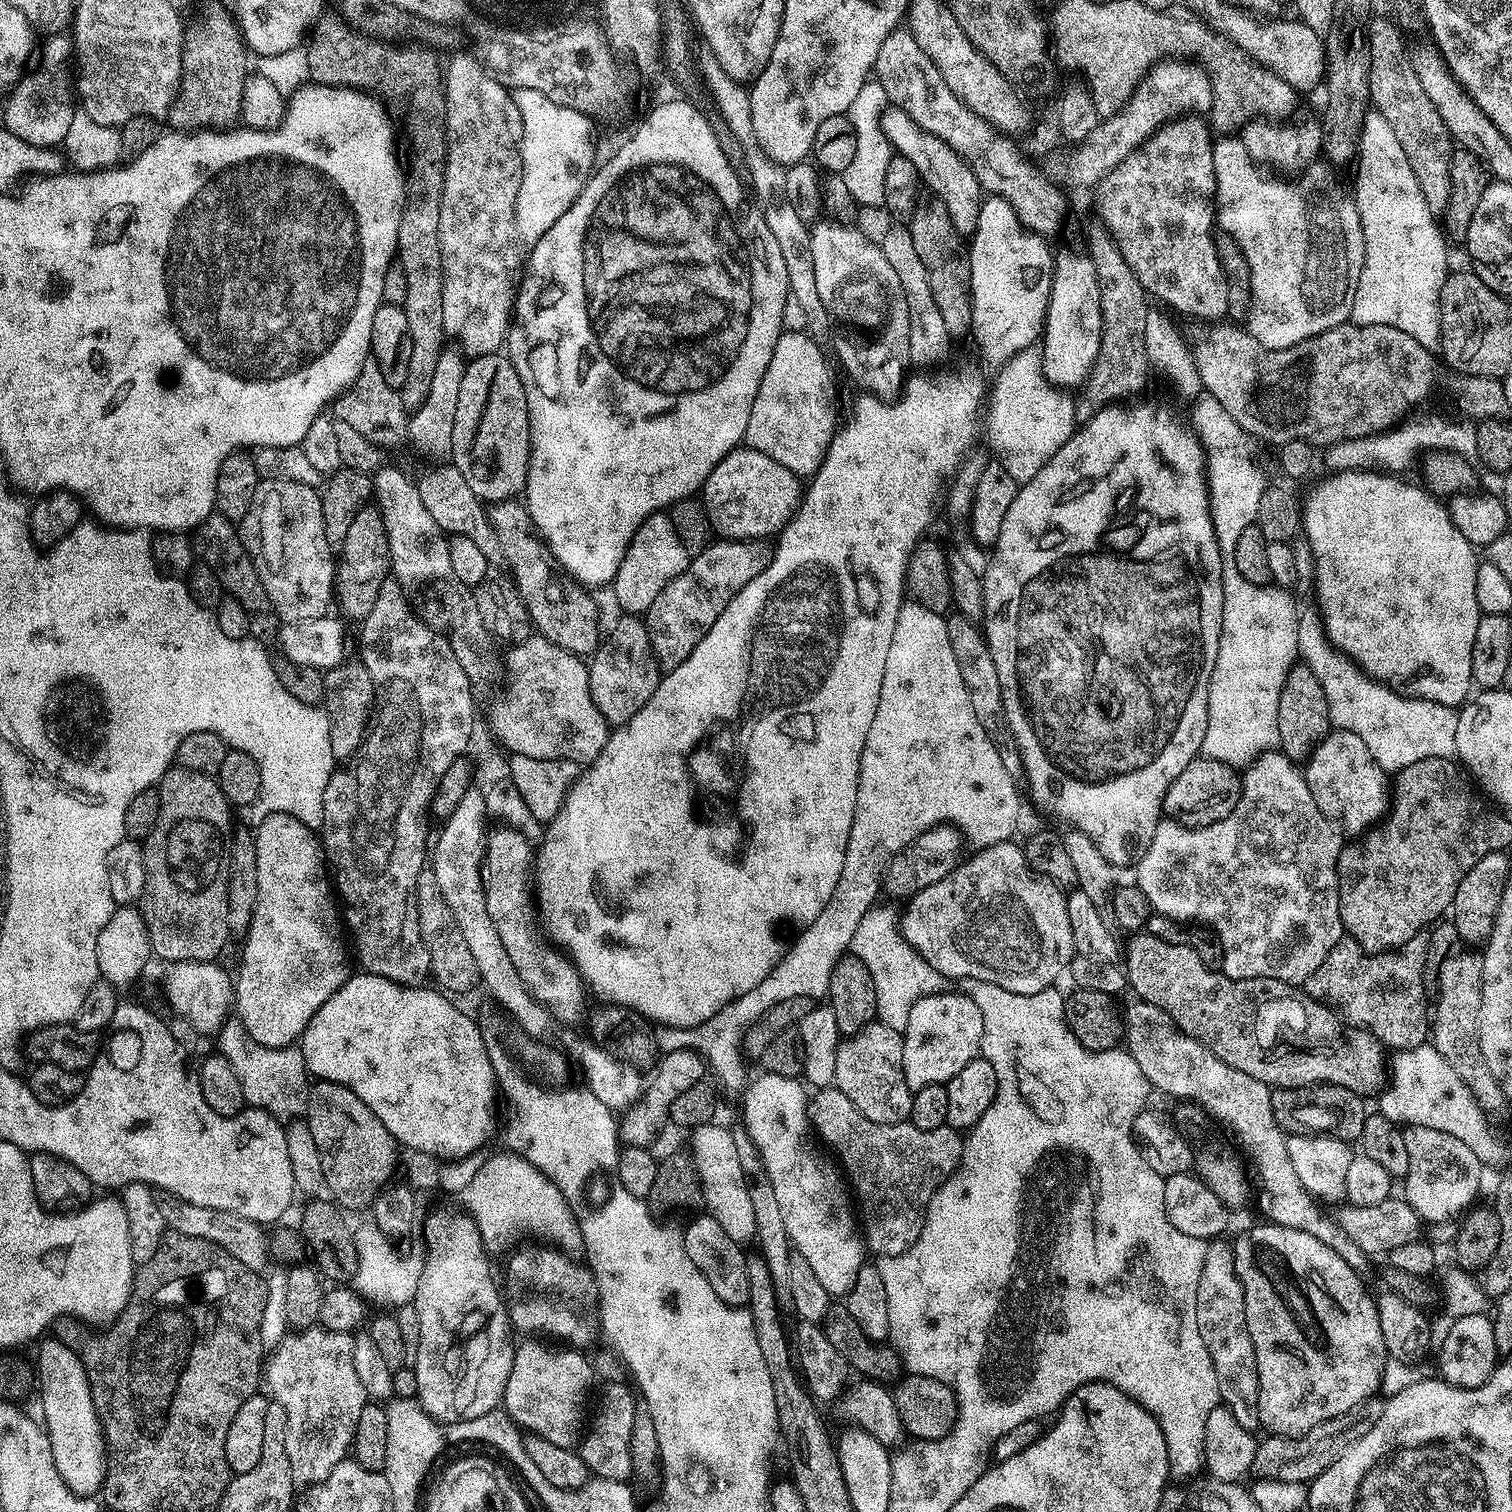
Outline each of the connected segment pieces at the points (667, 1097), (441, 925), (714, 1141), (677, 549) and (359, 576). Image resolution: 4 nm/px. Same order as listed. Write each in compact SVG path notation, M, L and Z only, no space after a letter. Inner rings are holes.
M683 1048L682 1050L665 1053L657 1063L652 1082L643 1089L641 1097L629 1107L619 1119L617 1127L617 1139L621 1145L631 1148L649 1147L661 1132L662 1128L669 1123L669 1110L675 1098L695 1082L705 1079L707 1064L704 1057L695 1049Z
M431 870L421 872L418 878L416 905L418 906L418 926L426 942L426 950L430 954L431 979L433 981L436 979L435 983L448 994L468 992L472 987L477 987L480 978L478 966L474 966L470 946L466 946L466 938L462 938L462 930L458 930L458 922L450 906L446 906L446 898L442 898L442 886L438 886L438 878Z
M720 1122L703 1124L691 1129L692 1148L690 1157L692 1165L700 1179L700 1189L704 1195L703 1207L707 1215L712 1216L737 1242L751 1241L756 1234L754 1210L750 1206L750 1190L742 1174L742 1165L738 1163L738 1149L734 1146L732 1128L723 1128Z
M667 511L656 512L634 534L622 562L618 566L618 574L610 585L611 593L621 603L624 614L644 614L650 606L654 606L654 598L688 569L690 554L686 546L682 546L682 538L678 538L678 530L674 530L674 522Z
M365 506L354 514L346 538L338 546L338 559L335 561L336 579L334 581L334 600L340 608L355 622L363 622L374 610L378 590L382 590L384 581L389 579L390 567L386 529L382 516L376 506Z

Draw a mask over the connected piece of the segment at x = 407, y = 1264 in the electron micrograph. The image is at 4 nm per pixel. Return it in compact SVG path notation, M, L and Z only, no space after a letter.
M367 1222L360 1229L357 1227L353 1231L352 1241L356 1247L357 1266L350 1284L360 1299L369 1305L381 1304L384 1307L381 1309L384 1310L395 1310L403 1304L415 1301L418 1278L424 1265L424 1256L421 1253L412 1252L409 1256L403 1256L396 1249L397 1245L373 1222Z

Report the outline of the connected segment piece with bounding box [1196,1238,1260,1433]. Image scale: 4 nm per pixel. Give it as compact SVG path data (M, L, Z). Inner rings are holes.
M1216 1238L1206 1247L1202 1262L1202 1278L1198 1278L1198 1334L1210 1350L1210 1362L1218 1378L1220 1399L1246 1430L1255 1433L1260 1428L1258 1418L1258 1362L1256 1347L1246 1326L1246 1302L1244 1287L1236 1273L1232 1244L1224 1238Z

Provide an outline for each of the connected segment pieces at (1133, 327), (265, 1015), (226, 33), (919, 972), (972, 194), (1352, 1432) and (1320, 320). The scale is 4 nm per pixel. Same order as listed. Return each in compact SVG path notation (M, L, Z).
M1093 222L1088 228L1088 255L1094 262L1094 270L1100 279L1100 301L1102 302L1102 342L1098 350L1098 358L1092 372L1088 376L1086 383L1083 385L1082 391L1088 400L1104 400L1100 402L1120 402L1123 396L1136 396L1148 384L1148 372L1150 373L1150 365L1148 363L1148 355L1146 354L1146 318L1150 311L1150 305L1147 304L1146 293L1138 282L1138 278L1134 274L1134 270L1130 270L1130 266L1126 262L1126 258L1122 258L1122 250L1118 250L1118 246L1112 241L1112 235L1108 229L1099 222Z
M274 812L263 818L265 820L254 828L258 898L248 934L242 940L244 957L240 960L240 973L234 976L234 1012L254 1042L264 1047L286 1048L299 1041L322 1002L330 999L347 982L350 948L344 945L346 928L330 883L321 837L296 816L285 812Z
M208 8L185 27L180 85L166 117L173 129L224 130L240 120L242 90L250 75L250 52L239 23L229 9L228 12L224 8Z
M873 906L858 922L858 930L854 930L851 955L856 956L870 970L870 978L874 978L874 994L876 995L876 1014L879 1023L890 1026L898 1033L903 1033L908 1025L908 1015L923 996L941 991L945 987L945 977L912 946L900 931L898 912L892 908Z
M892 106L884 113L884 133L886 134L893 149L899 155L910 158L914 162L914 170L918 170L921 185L928 188L933 197L946 202L946 210L950 210L950 218L958 230L958 234L965 238L972 238L978 226L978 214L982 203L982 189L974 170L958 153L942 138L931 136L930 133L922 131L920 127L910 118L910 114L903 112L901 108Z
M1379 1395L1364 1400L1358 1406L1346 1410L1346 1414L1330 1418L1304 1436L1265 1435L1256 1445L1252 1472L1262 1480L1285 1480L1303 1484L1317 1480L1323 1472L1333 1464L1339 1456L1350 1447L1362 1434L1370 1434L1374 1426L1378 1426L1378 1418L1382 1418L1385 1401Z
M1240 138L1221 140L1224 141L1212 149L1216 167L1214 220L1220 232L1229 232L1238 242L1250 266L1252 305L1246 317L1246 331L1264 348L1286 350L1334 326L1349 323L1356 279L1364 265L1364 235L1355 199L1344 193L1327 163L1312 163L1297 184L1287 184L1263 176Z

